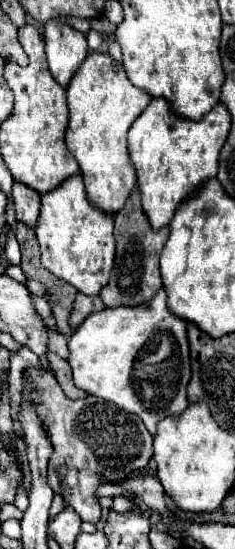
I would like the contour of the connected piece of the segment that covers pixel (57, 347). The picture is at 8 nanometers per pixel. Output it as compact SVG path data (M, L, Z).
M49 328L49 340L47 340L47 352L55 352L63 360L69 358L69 348L67 348L67 338L61 336L57 330Z

